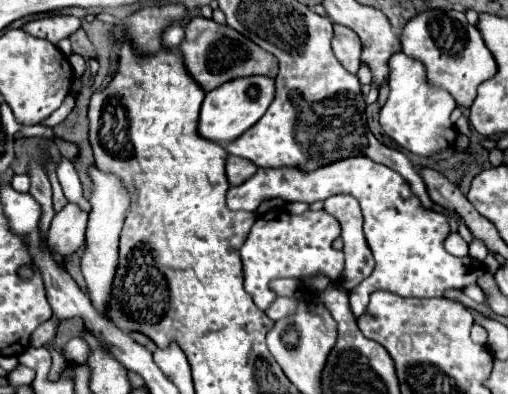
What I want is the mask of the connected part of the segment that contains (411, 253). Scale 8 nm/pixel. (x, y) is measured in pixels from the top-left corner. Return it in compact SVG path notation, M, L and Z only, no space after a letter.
M351 156L331 162L315 172L303 172L301 168L259 168L245 184L231 186L227 190L229 210L253 212L263 200L281 198L285 202L317 202L327 200L333 194L353 194L363 210L363 230L367 244L375 256L375 270L357 288L351 290L351 310L355 318L365 312L369 294L375 290L389 290L399 296L437 298L449 288L467 288L487 274L487 268L471 258L451 256L443 248L443 240L449 234L449 220L441 212L423 208L421 200L411 192L407 180L399 172L373 162L367 156Z

